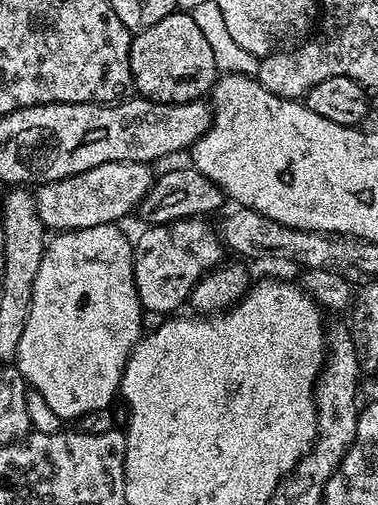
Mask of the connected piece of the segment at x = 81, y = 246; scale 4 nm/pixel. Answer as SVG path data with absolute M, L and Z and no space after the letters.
M117 224L97 225L83 229L67 229L49 238L46 250L40 263L40 271L36 271L36 283L32 287L32 307L28 311L28 323L24 323L24 333L20 335L20 347L16 358L16 368L22 372L22 378L35 394L42 396L42 401L58 417L75 417L81 419L87 413L97 413L107 408L113 397L119 392L122 368L126 365L126 358L138 338L143 334L142 319L144 323L144 310L138 302L136 287L134 286L134 246L131 238L126 238L118 230Z

